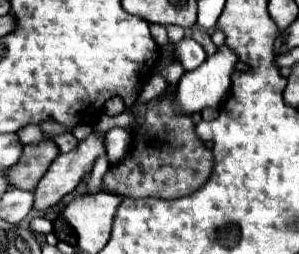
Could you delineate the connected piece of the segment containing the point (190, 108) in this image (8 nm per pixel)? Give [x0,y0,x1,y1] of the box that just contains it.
[172,44,238,114]

